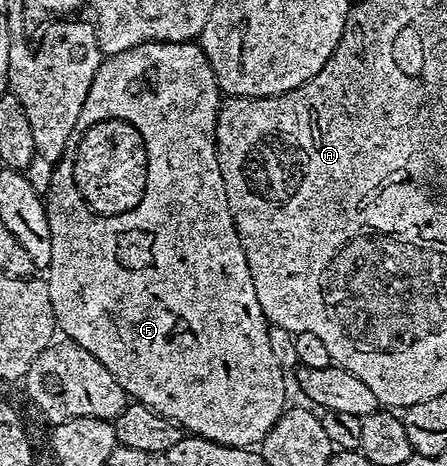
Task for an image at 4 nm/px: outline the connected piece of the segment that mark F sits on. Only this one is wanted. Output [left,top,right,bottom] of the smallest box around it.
[46,41,286,449]

